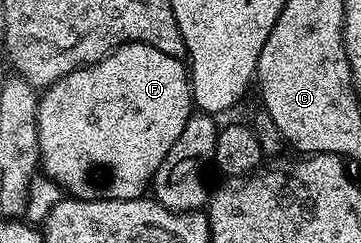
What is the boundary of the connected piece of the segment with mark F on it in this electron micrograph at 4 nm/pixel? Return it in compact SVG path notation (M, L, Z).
M122 43L114 51L102 54L96 63L90 63L77 71L67 73L59 81L40 92L37 101L37 132L39 133L40 166L45 167L44 174L56 181L62 192L79 199L139 199L150 190L159 165L163 165L163 157L171 153L171 145L175 145L175 137L183 133L183 125L187 125L190 115L194 114L195 104L191 90L191 75L186 64L178 56L168 55L146 43Z

